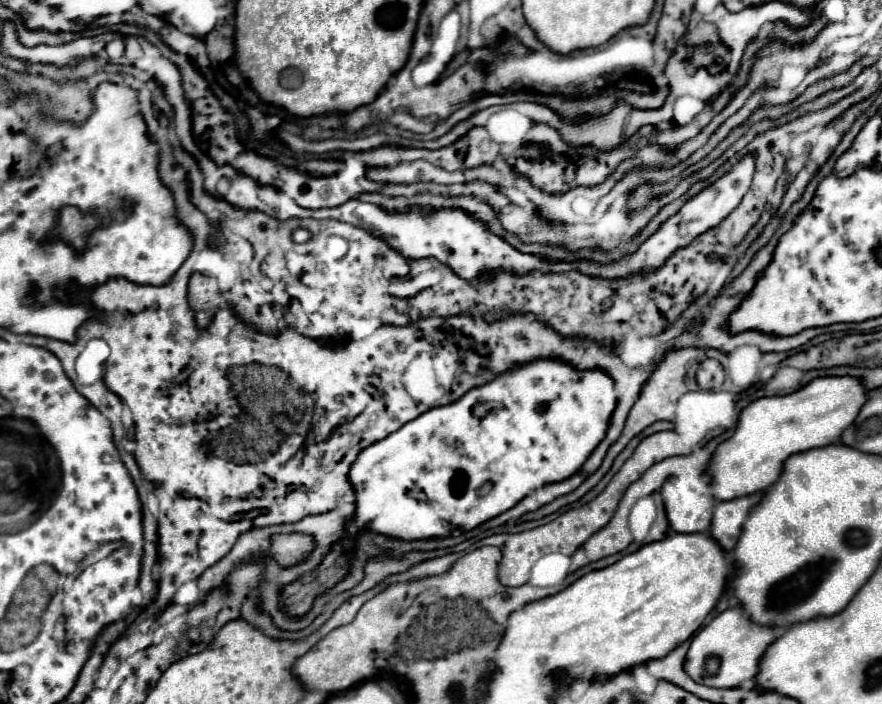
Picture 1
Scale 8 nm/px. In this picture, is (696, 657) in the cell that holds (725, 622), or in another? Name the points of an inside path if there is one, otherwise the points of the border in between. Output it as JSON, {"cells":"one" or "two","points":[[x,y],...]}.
{"cells":"one","points":[[708,637]]}

